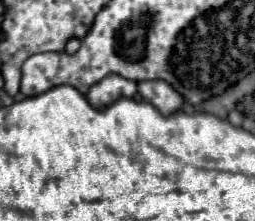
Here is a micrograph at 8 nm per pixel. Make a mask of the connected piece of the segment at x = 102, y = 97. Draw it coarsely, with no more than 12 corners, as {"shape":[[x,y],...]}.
{"shape":[[109,74],[89,90],[95,110],[133,98],[135,82]]}

